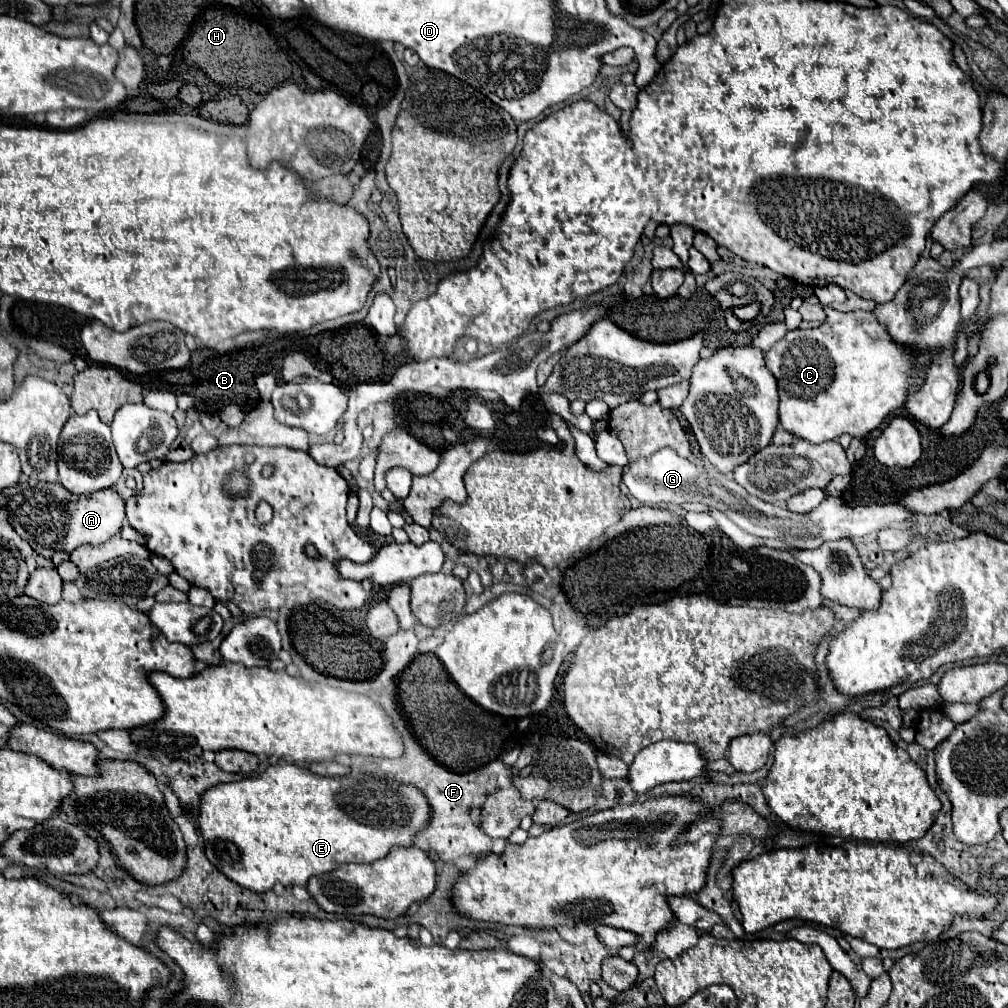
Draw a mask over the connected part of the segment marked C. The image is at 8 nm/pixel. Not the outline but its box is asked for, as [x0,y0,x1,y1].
[766,306,934,442]

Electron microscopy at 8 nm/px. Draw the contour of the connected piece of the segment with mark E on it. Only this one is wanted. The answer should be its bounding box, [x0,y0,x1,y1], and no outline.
[198,760,432,892]

